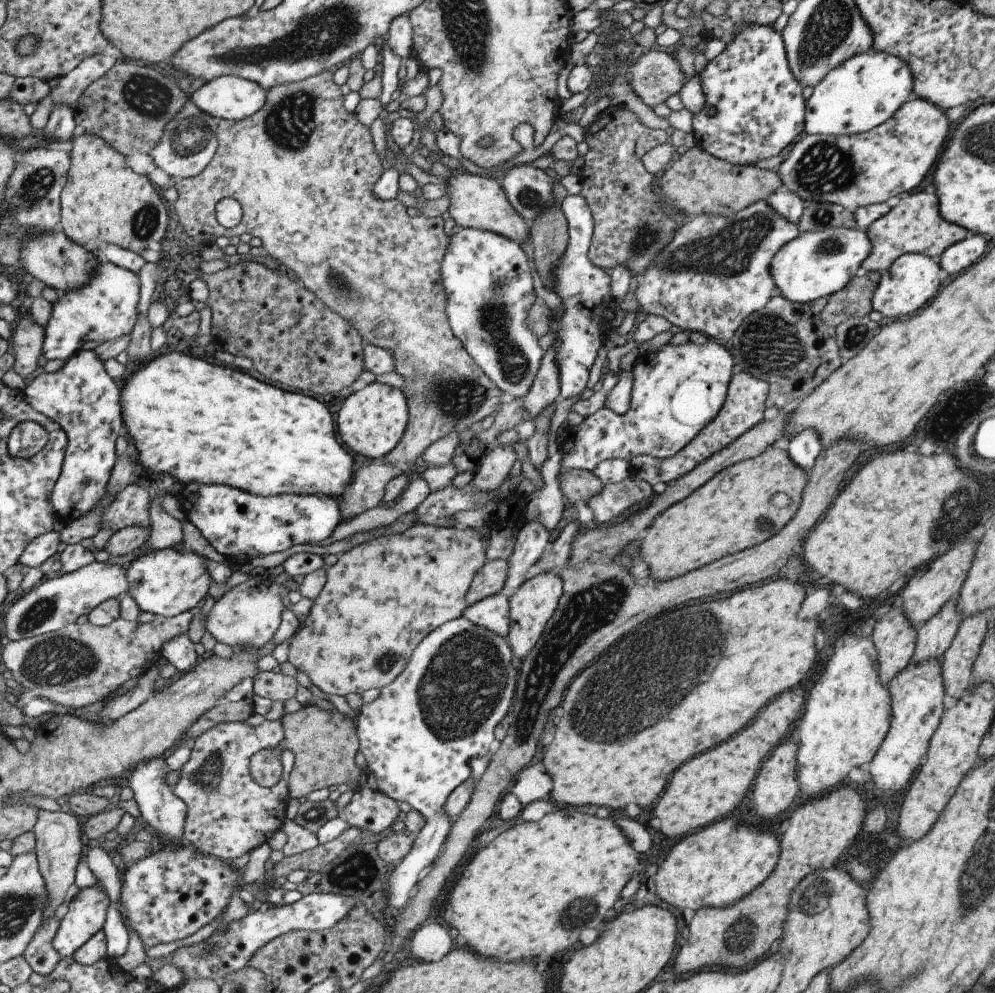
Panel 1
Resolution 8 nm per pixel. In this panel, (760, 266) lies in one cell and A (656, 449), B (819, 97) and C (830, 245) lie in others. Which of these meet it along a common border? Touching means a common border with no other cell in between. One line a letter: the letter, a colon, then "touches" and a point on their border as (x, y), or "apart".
A: touches (715, 340)
B: apart
C: touches (770, 259)

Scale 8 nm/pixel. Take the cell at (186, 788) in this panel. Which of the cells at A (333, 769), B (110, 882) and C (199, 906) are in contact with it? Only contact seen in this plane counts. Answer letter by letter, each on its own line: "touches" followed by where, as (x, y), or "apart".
A: touches (289, 772)
B: apart
C: touches (211, 855)

